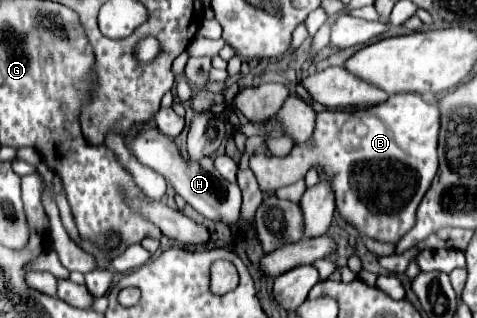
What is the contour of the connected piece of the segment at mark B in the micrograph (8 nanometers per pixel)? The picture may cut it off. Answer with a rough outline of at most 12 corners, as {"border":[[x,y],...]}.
{"border":[[412,93],[318,113],[312,147],[254,153],[262,191],[330,177],[336,211],[398,243],[438,171]]}

